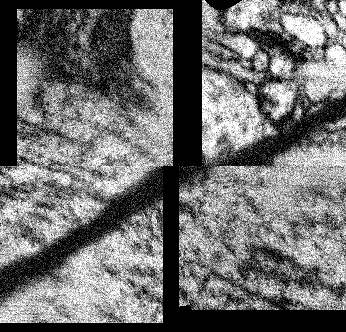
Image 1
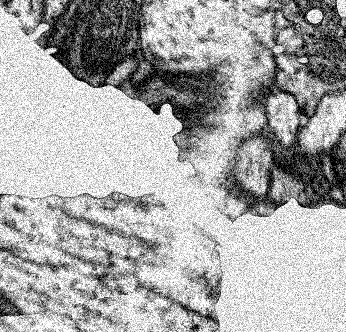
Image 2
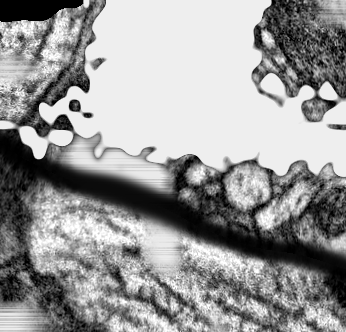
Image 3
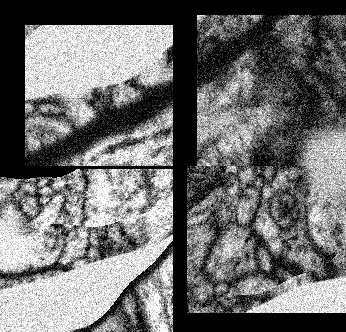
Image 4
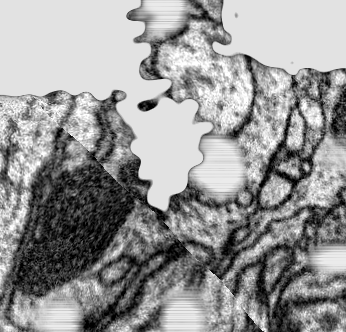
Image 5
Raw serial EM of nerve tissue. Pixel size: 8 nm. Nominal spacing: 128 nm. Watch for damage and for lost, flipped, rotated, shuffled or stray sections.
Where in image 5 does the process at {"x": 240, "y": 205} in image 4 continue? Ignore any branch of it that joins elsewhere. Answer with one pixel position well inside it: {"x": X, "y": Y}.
{"x": 311, "y": 111}

